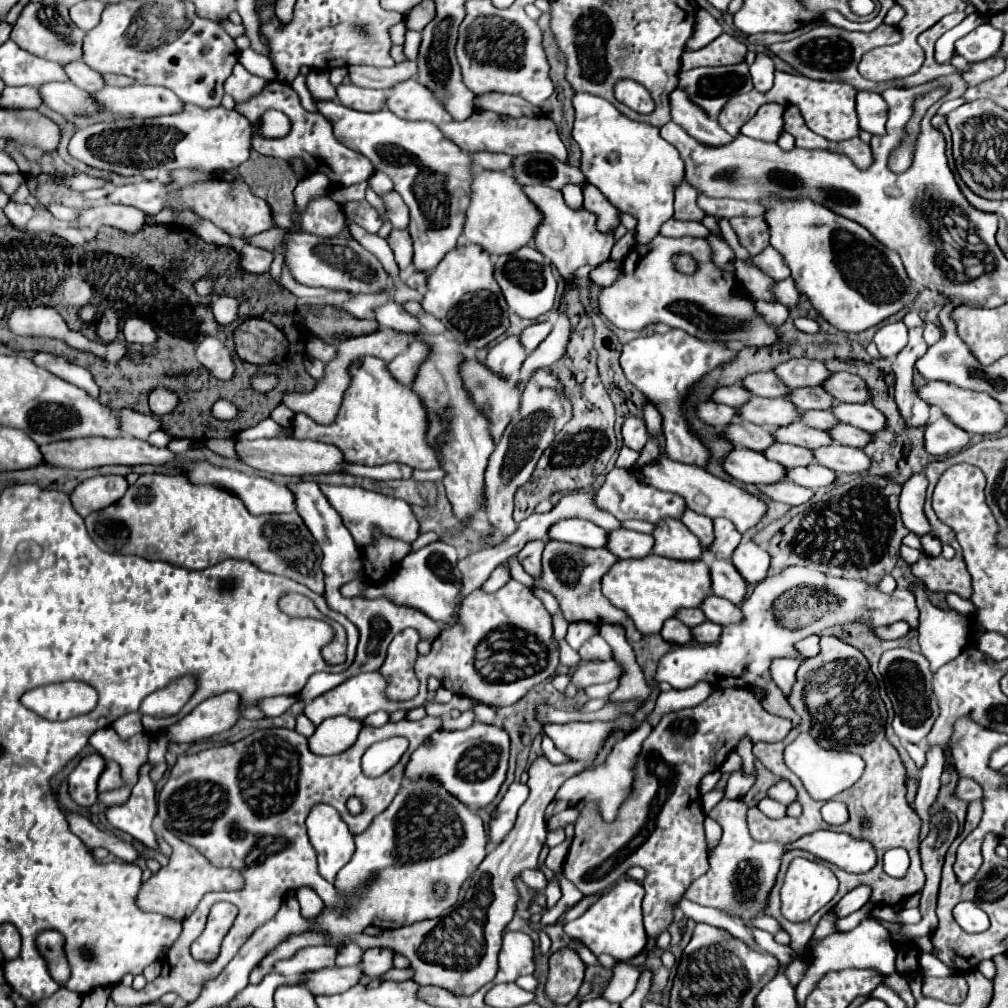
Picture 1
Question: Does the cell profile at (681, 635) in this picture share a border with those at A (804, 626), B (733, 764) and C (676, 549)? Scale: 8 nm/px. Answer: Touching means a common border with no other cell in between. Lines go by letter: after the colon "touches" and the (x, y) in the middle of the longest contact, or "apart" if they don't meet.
A: touches (684, 644)
B: apart
C: apart

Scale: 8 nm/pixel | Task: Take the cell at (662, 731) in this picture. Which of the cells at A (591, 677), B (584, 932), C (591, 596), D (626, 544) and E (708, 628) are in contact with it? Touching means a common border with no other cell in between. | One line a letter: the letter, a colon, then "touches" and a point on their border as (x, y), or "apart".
A: apart
B: touches (642, 910)
C: apart
D: apart
E: apart

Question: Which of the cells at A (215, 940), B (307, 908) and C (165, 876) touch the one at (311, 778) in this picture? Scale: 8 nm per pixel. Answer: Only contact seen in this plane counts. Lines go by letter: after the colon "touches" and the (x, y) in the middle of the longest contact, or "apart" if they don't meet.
A: touches (203, 930)
B: touches (314, 892)
C: touches (209, 860)

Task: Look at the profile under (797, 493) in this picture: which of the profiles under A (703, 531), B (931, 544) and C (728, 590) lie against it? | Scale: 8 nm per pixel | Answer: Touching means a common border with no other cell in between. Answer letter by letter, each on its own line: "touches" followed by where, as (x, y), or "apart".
A: apart
B: apart
C: apart

